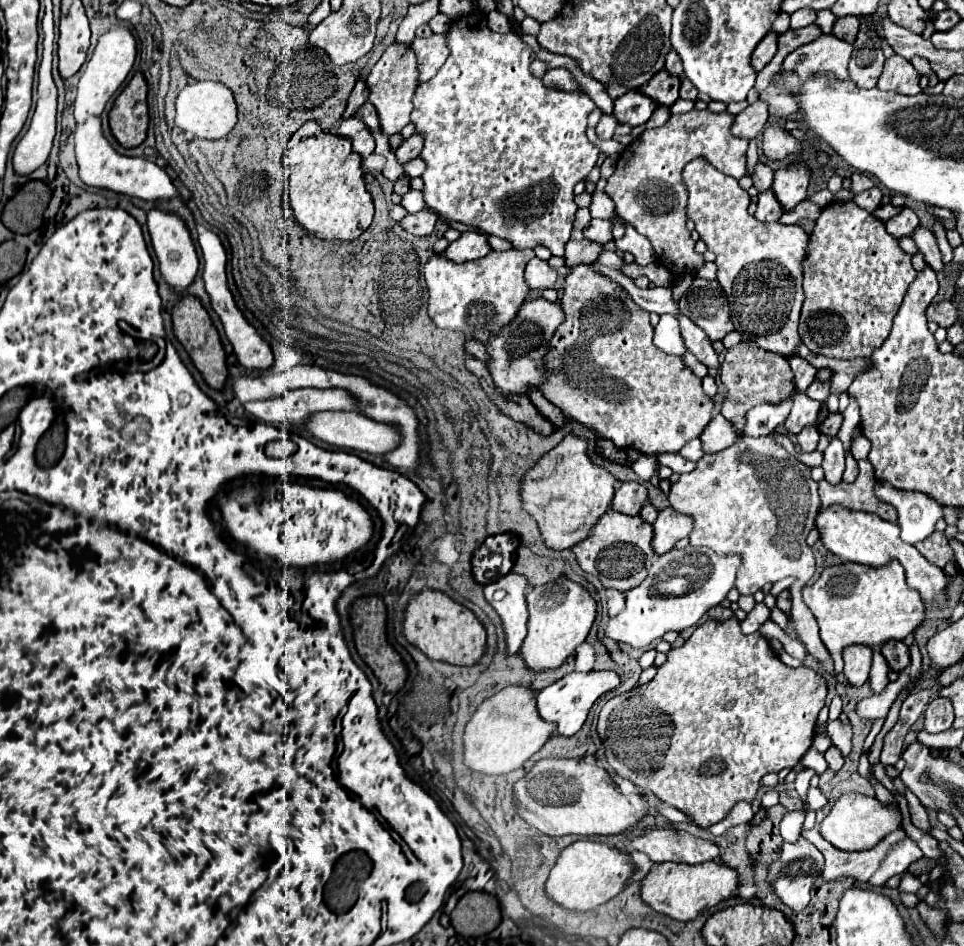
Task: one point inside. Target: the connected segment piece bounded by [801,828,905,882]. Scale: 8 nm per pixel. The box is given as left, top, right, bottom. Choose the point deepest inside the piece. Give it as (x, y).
(858, 865)

